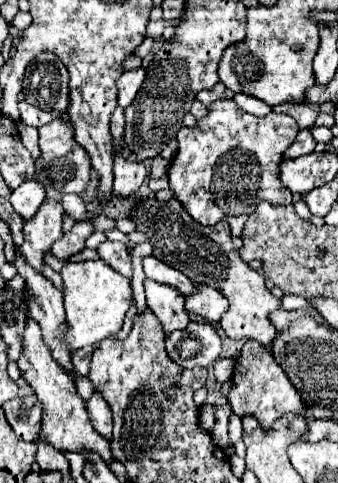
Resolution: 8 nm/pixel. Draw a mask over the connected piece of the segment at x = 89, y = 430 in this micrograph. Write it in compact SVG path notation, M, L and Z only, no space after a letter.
M27 312L27 322L25 322L25 332L23 332L23 350L17 360L21 378L35 390L35 396L39 398L43 406L43 426L41 426L41 438L51 442L57 450L69 450L69 452L97 452L107 464L111 462L111 446L109 442L99 436L87 416L87 408L83 398L79 396L73 380L69 374L63 372L63 368L58 362L53 360L49 346L43 342L41 328L39 324L29 316Z

